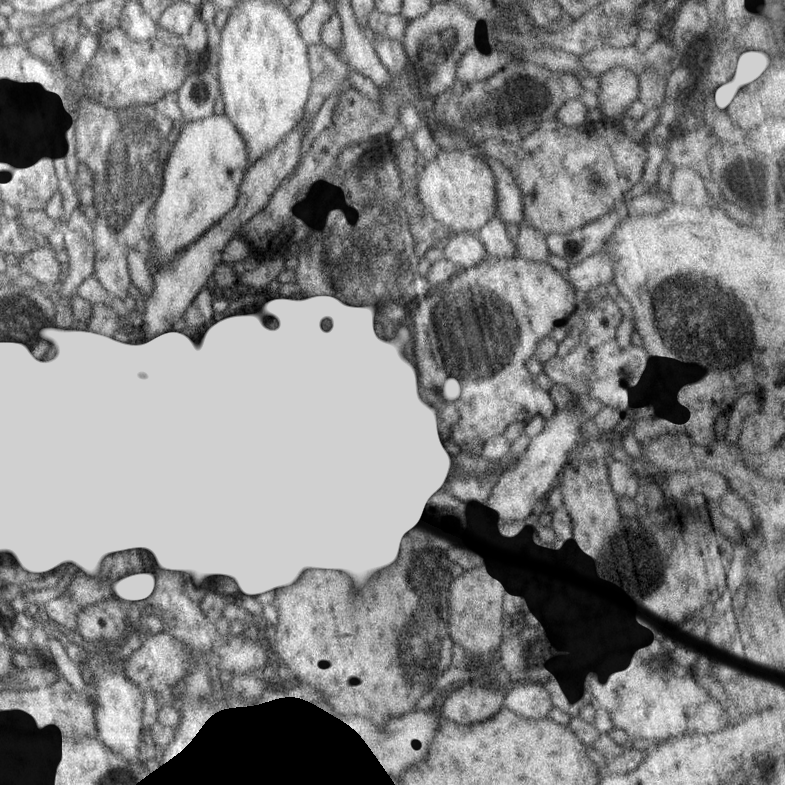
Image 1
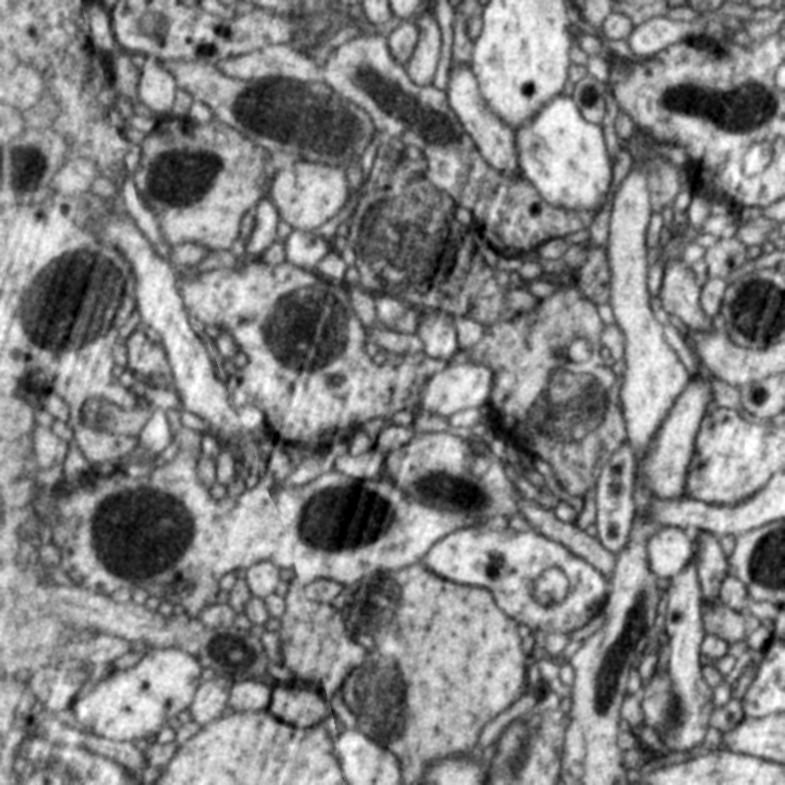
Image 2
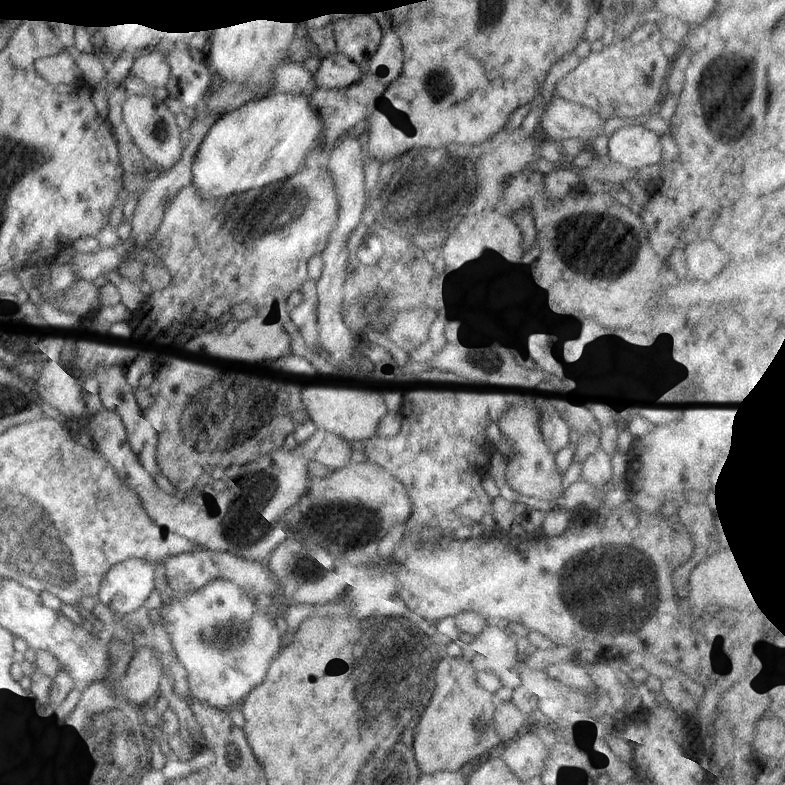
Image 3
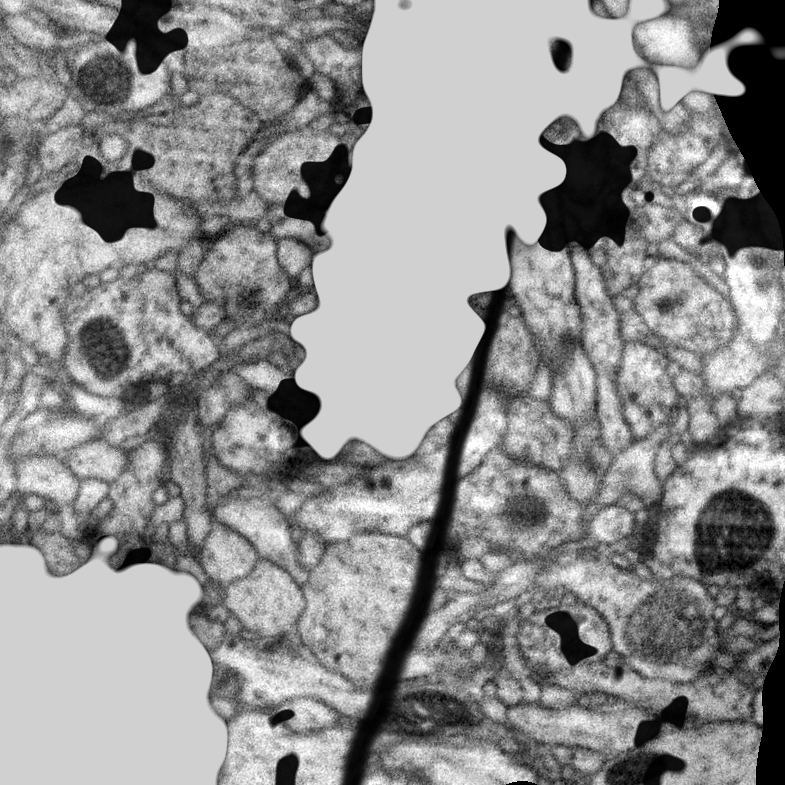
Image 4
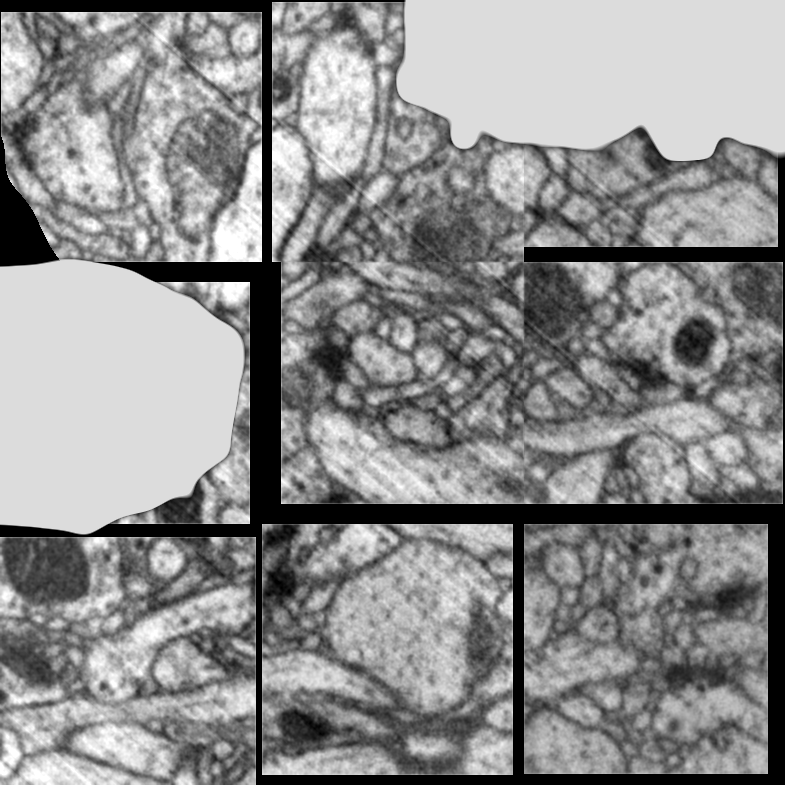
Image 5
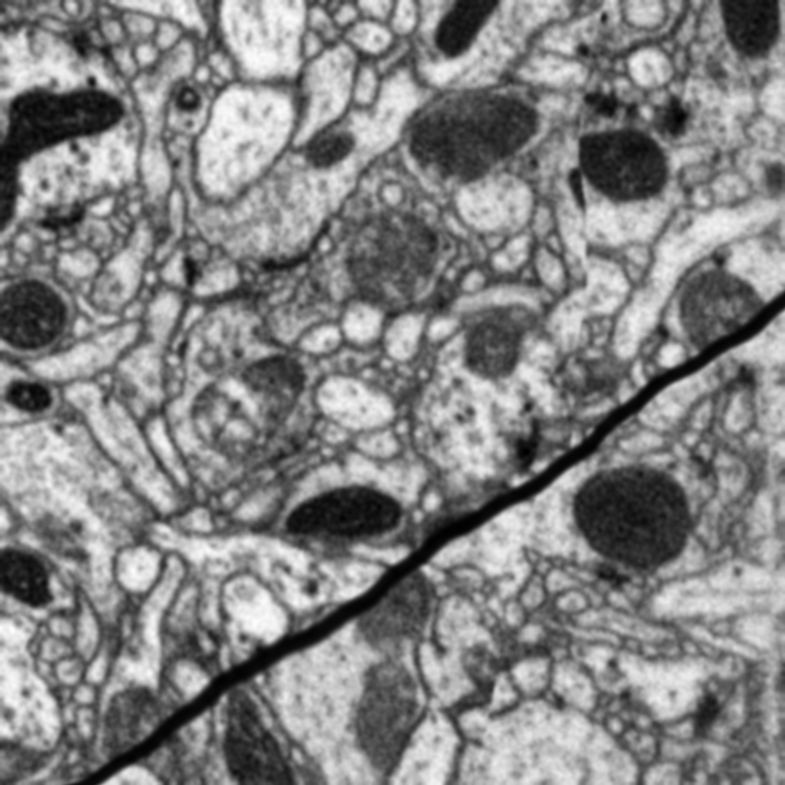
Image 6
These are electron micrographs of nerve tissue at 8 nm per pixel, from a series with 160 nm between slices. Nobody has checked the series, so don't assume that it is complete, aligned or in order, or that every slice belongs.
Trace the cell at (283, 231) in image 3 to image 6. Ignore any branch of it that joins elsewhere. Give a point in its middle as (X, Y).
(276, 222)

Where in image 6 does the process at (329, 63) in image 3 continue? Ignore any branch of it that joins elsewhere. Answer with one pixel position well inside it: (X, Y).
(372, 39)

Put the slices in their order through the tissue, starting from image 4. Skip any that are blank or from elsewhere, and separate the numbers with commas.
4, 5, 1, 2, 6, 3

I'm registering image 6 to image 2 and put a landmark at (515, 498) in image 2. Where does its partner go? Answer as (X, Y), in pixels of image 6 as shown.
(278, 513)

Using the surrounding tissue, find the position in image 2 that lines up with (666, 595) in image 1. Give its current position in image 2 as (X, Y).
(106, 565)

